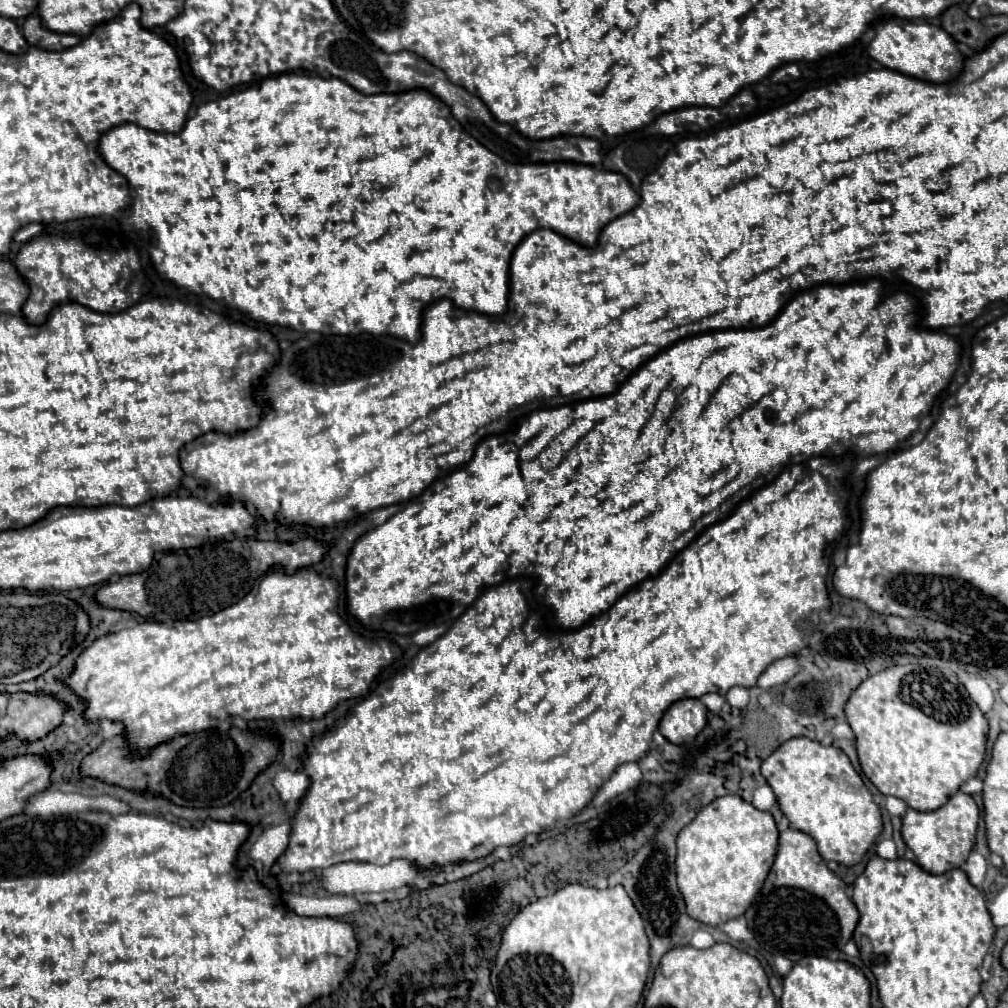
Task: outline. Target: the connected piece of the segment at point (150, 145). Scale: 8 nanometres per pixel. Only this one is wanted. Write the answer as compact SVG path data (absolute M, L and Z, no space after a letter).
M280 73L258 85L222 97L220 101L200 105L196 115L190 117L186 127L176 135L150 131L136 123L124 123L102 135L98 149L106 163L128 179L128 185L134 191L132 215L122 217L122 231L136 233L136 239L142 247L146 247L156 271L164 279L170 279L192 293L206 293L212 299L224 301L226 305L250 315L248 319L257 324L282 325L296 331L322 331L336 335L358 335L358 331L370 331L374 335L388 333L410 343L418 343L422 337L420 325L426 307L440 299L450 299L460 309L472 309L484 315L506 313L510 293L510 257L524 235L542 225L540 221L554 221L560 235L592 247L598 241L602 227L610 223L610 219L630 211L630 207L636 207L640 199L630 181L618 171L606 171L574 161L508 163L466 133L452 117L446 103L426 89L364 95L336 77L324 79L318 75L298 73Z

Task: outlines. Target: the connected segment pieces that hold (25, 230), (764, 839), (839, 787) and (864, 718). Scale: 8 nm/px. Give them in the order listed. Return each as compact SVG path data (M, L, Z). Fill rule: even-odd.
M30 223L30 225L22 227L22 229L14 235L14 241L18 241L18 243L26 243L26 241L30 241L30 239L42 235L42 233L44 233L44 225L42 225L42 223Z
M724 795L708 803L698 811L692 823L688 823L676 839L678 855L676 855L676 879L678 889L686 901L686 911L692 919L702 921L706 925L720 925L730 919L742 917L750 907L752 899L760 891L776 855L778 847L778 829L770 813L758 811L738 795Z
M796 737L786 743L782 743L764 763L762 763L762 775L772 787L780 811L786 815L790 825L798 831L808 833L816 845L818 853L824 861L836 861L842 865L856 865L868 851L868 847L876 841L876 837L882 831L882 817L878 805L872 801L870 791L866 789L860 775L854 771L850 759L842 749L836 747L824 747L818 741L810 741L806 737Z
M894 665L882 669L858 685L844 713L856 735L856 751L864 775L880 793L894 795L916 811L934 811L942 807L964 781L978 773L984 761L988 721L956 675L946 679L936 669L924 669L920 665Z

